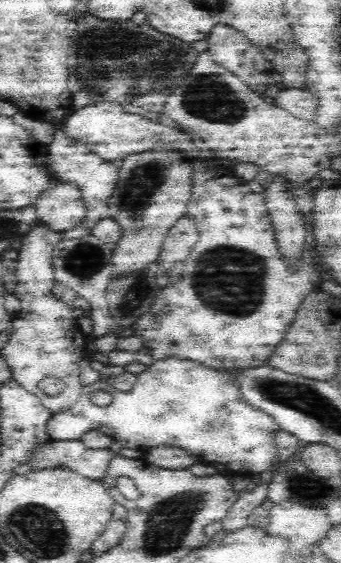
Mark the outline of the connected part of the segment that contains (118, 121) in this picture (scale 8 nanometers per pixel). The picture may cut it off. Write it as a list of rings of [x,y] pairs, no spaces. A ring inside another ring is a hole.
[[[102,101],[102,103],[87,105],[78,111],[72,111],[72,115],[67,115],[63,120],[61,129],[68,139],[76,139],[90,145],[90,151],[106,161],[126,159],[136,153],[152,151],[158,145],[166,145],[194,154],[194,144],[184,131],[160,123],[152,123],[149,119],[134,113],[126,113],[119,103],[110,103],[110,101]]]

